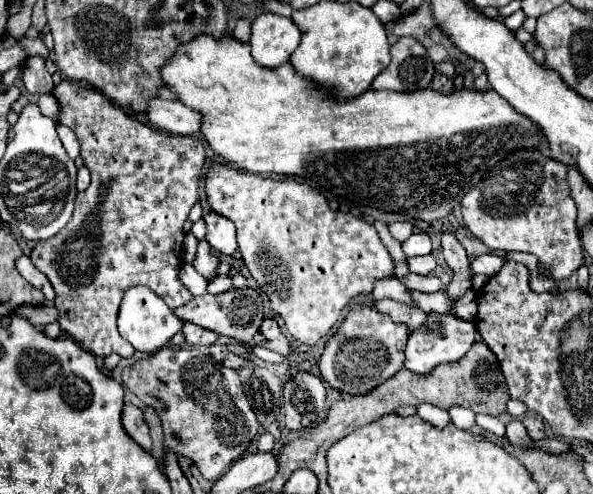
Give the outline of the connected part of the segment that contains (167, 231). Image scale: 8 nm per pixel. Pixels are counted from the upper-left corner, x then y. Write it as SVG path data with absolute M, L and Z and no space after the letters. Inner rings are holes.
M62 79L62 81L54 87L52 95L54 95L54 97L58 99L58 103L60 103L60 113L58 113L60 117L58 117L56 125L68 125L68 127L72 127L72 129L76 131L76 135L78 135L78 139L80 139L80 145L82 145L80 155L84 157L84 161L86 161L84 165L88 167L88 171L90 171L90 175L92 175L92 183L90 183L90 187L88 187L84 193L78 193L78 197L76 197L76 207L74 207L74 215L72 215L72 219L66 223L66 227L62 229L62 233L54 235L50 241L40 241L40 243L34 247L30 259L32 259L32 263L50 279L50 283L52 283L52 287L54 287L54 291L56 291L56 301L54 301L54 303L56 303L56 309L60 311L58 323L62 325L62 331L64 331L64 333L68 333L76 343L80 343L86 351L90 351L90 353L96 355L96 357L108 357L110 353L118 353L118 355L122 355L122 357L126 357L126 359L132 359L132 355L136 353L136 349L134 349L126 339L122 339L120 333L118 333L118 329L116 329L118 307L120 307L120 301L122 301L122 297L124 297L124 291L126 291L128 287L134 287L134 285L146 285L146 287L150 287L156 295L160 295L170 309L176 309L176 307L180 307L180 305L186 305L186 303L192 299L192 293L184 287L184 283L182 283L180 277L178 277L178 269L180 269L180 249L182 249L182 239L184 239L182 223L186 221L192 205L198 203L200 175L202 175L202 171L204 171L204 145L202 145L202 141L200 141L198 137L170 135L170 133L162 133L162 131L158 131L158 129L152 129L152 127L140 123L138 119L134 119L132 115L124 113L124 111L118 109L114 103L110 103L110 99L108 99L106 95L102 95L100 91L96 91L96 89L92 89L92 87L80 85L78 81Z

